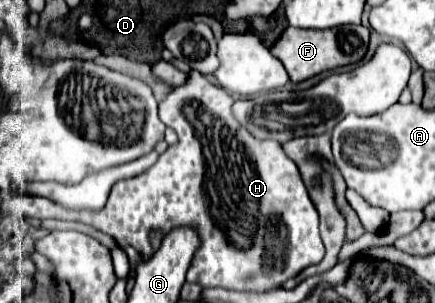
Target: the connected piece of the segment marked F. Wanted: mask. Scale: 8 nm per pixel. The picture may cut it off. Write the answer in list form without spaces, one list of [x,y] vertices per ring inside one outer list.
[[[346,24],[346,26],[334,26],[326,30],[304,30],[304,28],[294,28],[288,26],[280,38],[272,44],[272,54],[282,60],[288,76],[292,82],[302,82],[306,78],[312,78],[314,74],[320,74],[322,70],[332,70],[338,66],[354,64],[364,58],[366,48],[368,48],[368,28],[362,24]]]

